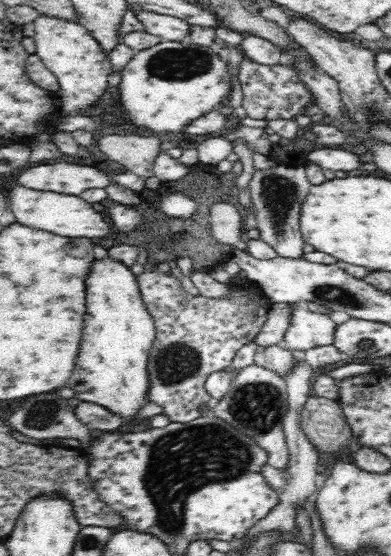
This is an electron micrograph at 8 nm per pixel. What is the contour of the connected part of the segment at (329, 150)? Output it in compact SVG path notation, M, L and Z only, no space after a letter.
M324 146L322 149L316 149L308 154L305 169L308 166L316 165L342 175L344 171L352 171L359 167L361 161L358 159L356 154L340 149L340 147Z

